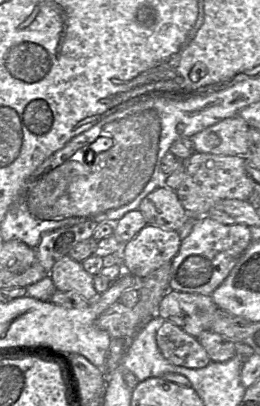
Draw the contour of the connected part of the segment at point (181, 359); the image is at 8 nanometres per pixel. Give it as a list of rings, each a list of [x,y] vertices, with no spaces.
[[[165,321],[156,334],[163,357],[176,366],[189,369],[206,367],[211,359],[197,338],[172,322]]]

